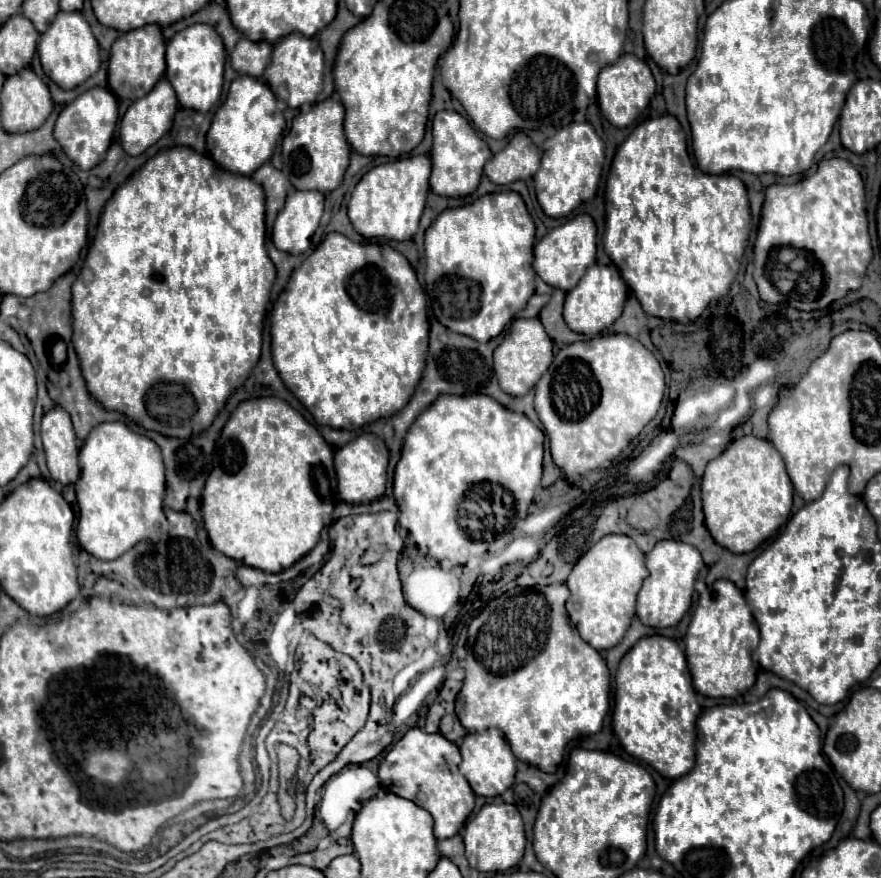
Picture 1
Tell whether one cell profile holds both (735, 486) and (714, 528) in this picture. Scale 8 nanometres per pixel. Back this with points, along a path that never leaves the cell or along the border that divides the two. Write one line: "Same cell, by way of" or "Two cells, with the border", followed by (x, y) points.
Same cell, by way of (723, 494), (720, 507)

